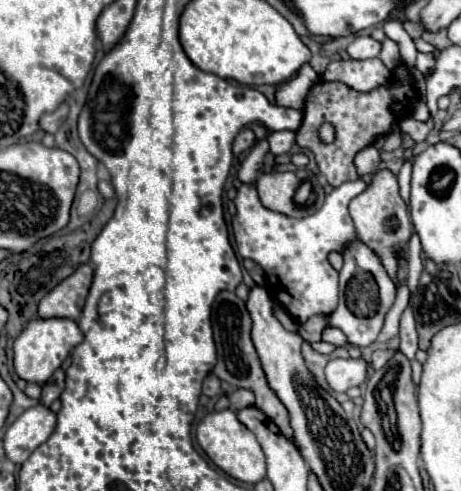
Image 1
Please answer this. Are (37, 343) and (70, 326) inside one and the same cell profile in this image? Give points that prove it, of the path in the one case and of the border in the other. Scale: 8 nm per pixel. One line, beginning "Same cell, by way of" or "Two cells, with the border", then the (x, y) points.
Same cell, by way of (58, 339), (63, 322)

